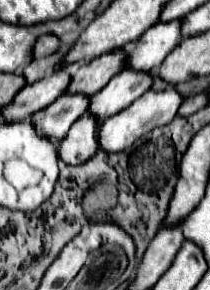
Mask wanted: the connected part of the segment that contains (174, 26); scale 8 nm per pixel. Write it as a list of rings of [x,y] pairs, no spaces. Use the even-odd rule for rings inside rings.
[[[181,19],[175,21],[159,21],[153,27],[149,27],[139,41],[131,49],[131,57],[127,59],[129,69],[159,69],[159,65],[165,61],[167,53],[175,49],[175,45],[181,43],[181,33],[179,33]]]

